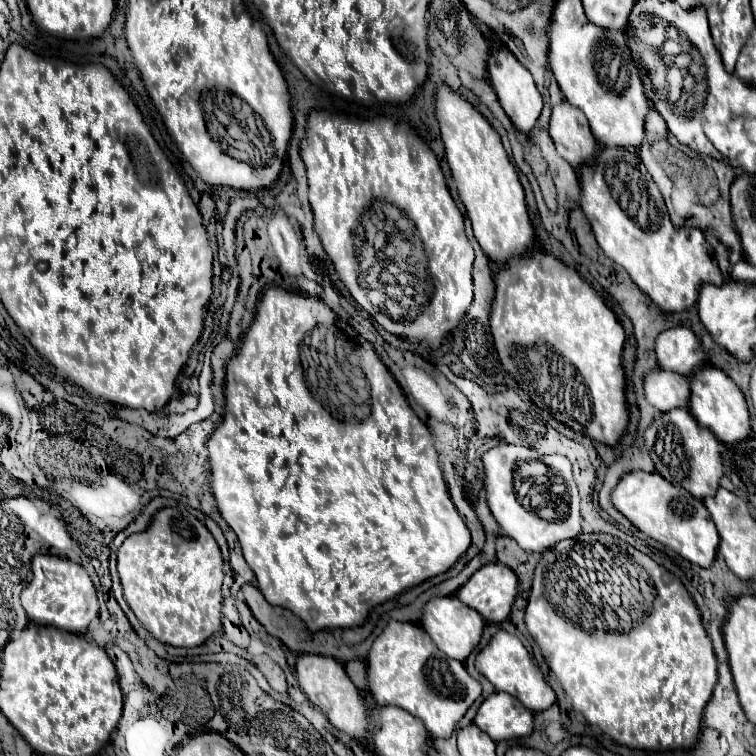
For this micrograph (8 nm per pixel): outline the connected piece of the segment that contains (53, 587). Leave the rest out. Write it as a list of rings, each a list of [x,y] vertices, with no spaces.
[[[37,554],[31,562],[31,570],[33,580],[21,592],[21,604],[27,616],[43,626],[55,626],[73,634],[83,634],[89,622],[99,614],[97,592],[85,568],[59,556]]]

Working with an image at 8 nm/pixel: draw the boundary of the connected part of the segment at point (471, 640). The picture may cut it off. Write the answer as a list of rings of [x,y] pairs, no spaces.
[[[443,596],[443,598],[435,598],[429,600],[423,608],[423,620],[421,626],[423,630],[431,636],[431,640],[435,642],[435,646],[445,652],[449,658],[453,660],[465,660],[471,650],[479,644],[481,640],[481,630],[483,630],[483,618],[479,616],[479,612],[475,612],[473,608],[465,606],[461,600],[457,600],[455,596]]]

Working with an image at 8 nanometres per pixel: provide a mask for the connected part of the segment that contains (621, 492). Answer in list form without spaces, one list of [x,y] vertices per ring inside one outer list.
[[[637,470],[637,472],[629,472],[627,476],[623,476],[623,480],[619,480],[619,484],[611,494],[611,500],[615,508],[627,520],[631,520],[643,534],[671,548],[681,558],[703,568],[709,568],[713,564],[717,556],[717,544],[719,544],[717,528],[713,520],[709,520],[711,516],[703,506],[703,502],[691,496],[687,490],[669,484],[657,472]]]

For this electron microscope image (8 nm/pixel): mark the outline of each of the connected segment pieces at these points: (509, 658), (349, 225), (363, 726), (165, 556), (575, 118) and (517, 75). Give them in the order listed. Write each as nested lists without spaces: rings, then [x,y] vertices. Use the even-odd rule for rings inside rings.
[[[499,630],[489,640],[489,644],[477,654],[475,668],[495,686],[495,690],[513,694],[531,712],[547,710],[555,702],[555,692],[545,684],[537,664],[531,660],[531,656],[529,656],[527,648],[523,646],[523,642],[517,636],[513,636],[513,634],[507,634],[503,630]]]
[[[313,110],[301,142],[301,160],[309,178],[309,202],[315,216],[313,228],[355,302],[363,308],[363,296],[367,296],[375,308],[391,312],[395,320],[407,316],[407,338],[425,340],[431,348],[439,348],[443,336],[459,324],[473,302],[473,248],[465,236],[463,216],[449,194],[431,146],[409,122],[385,116],[361,120],[327,110]],[[403,296],[407,296],[407,312],[399,306],[403,304]]]
[[[301,654],[295,664],[295,676],[299,682],[299,688],[307,694],[307,698],[329,718],[329,722],[349,734],[351,738],[359,742],[367,742],[367,706],[349,676],[345,674],[343,664],[329,656],[319,656],[319,654]]]
[[[161,508],[147,530],[121,544],[117,568],[129,608],[155,640],[193,648],[221,628],[221,550],[205,524],[187,510]]]
[[[567,100],[557,104],[549,120],[549,136],[561,158],[573,168],[589,164],[597,152],[597,140],[591,134],[585,114]]]
[[[495,48],[495,50],[491,50],[489,60],[487,60],[487,72],[489,72],[491,86],[495,88],[497,98],[501,102],[505,114],[511,118],[511,122],[523,134],[529,134],[531,128],[535,126],[541,110],[543,110],[543,100],[541,100],[541,94],[537,92],[537,86],[533,82],[531,72],[519,60],[515,60],[515,56],[511,52],[507,52],[507,48]]]

